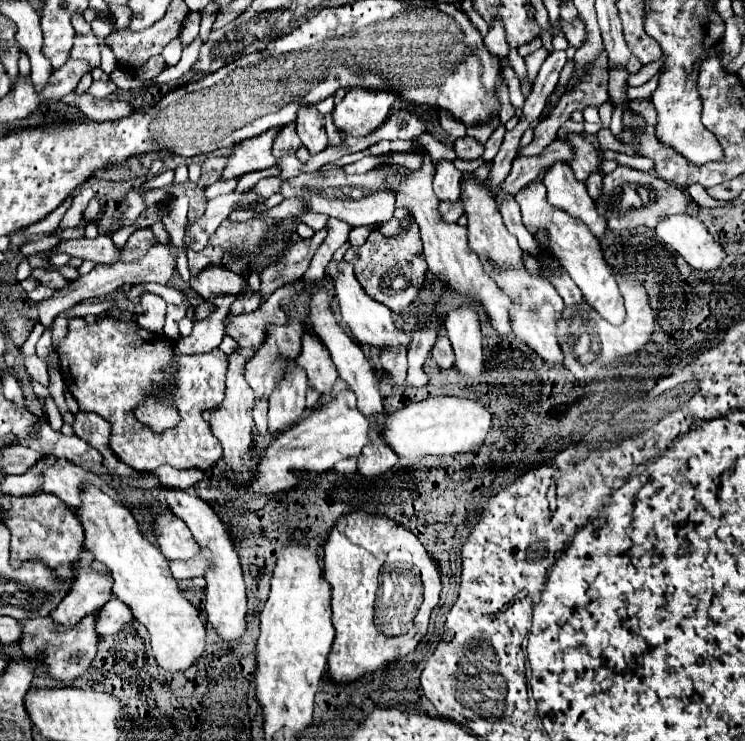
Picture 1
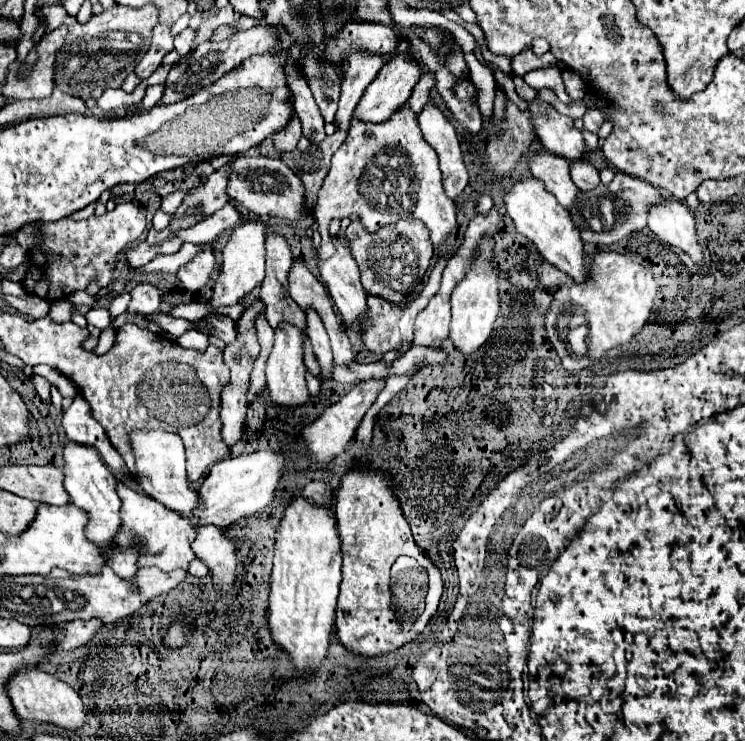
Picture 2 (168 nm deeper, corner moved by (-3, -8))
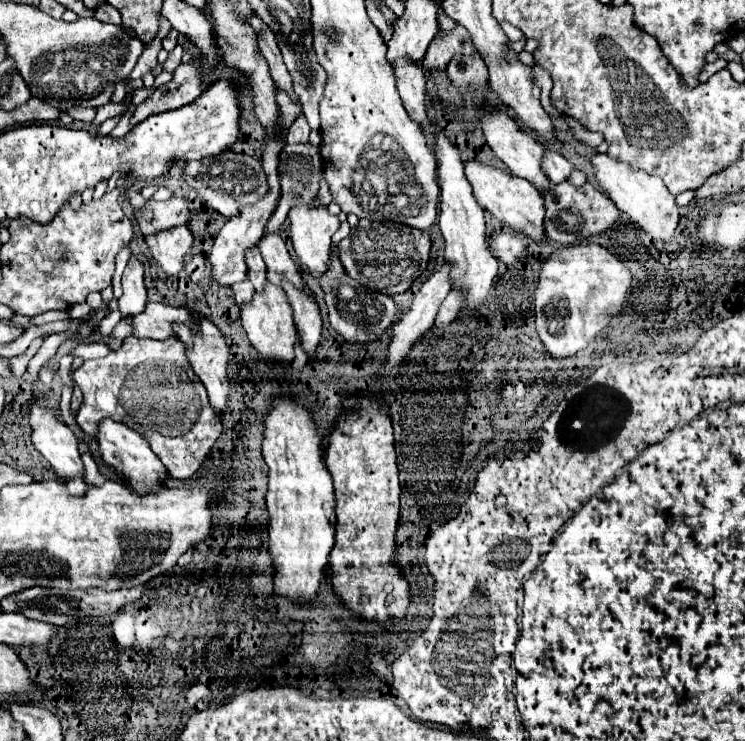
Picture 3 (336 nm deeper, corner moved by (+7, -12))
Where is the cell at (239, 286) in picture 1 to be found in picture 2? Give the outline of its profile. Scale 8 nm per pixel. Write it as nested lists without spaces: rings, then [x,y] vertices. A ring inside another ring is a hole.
[[[202,246],[202,250],[184,266],[178,268],[176,276],[180,278],[182,286],[186,290],[198,292],[208,284],[208,276],[216,270],[216,258],[212,254],[210,246]]]

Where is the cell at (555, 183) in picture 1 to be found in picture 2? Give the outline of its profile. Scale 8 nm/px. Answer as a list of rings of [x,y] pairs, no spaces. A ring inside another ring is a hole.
[[[538,152],[534,156],[530,156],[528,160],[528,168],[530,174],[534,178],[540,178],[544,182],[544,188],[556,196],[556,200],[564,206],[564,208],[572,208],[576,194],[580,192],[572,178],[570,178],[570,170],[568,170],[568,160],[550,152]]]

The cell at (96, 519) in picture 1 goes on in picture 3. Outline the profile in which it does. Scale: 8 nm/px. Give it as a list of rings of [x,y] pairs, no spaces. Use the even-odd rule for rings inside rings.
[[[36,404],[30,406],[30,426],[32,426],[32,444],[50,462],[50,466],[54,468],[58,478],[64,478],[68,492],[72,496],[84,496],[84,492],[90,490],[90,484],[84,482],[84,464],[80,460],[78,440],[72,434],[72,430],[60,418],[56,418],[50,410],[36,406]]]

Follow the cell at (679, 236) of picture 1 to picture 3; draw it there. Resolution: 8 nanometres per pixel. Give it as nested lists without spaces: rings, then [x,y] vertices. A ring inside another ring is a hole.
[[[594,154],[592,164],[594,164],[594,172],[596,172],[600,188],[644,232],[648,232],[654,240],[662,240],[662,242],[668,242],[674,236],[674,230],[676,230],[678,220],[680,220],[678,206],[674,202],[674,196],[668,192],[668,188],[662,184],[662,180],[658,176],[650,176],[650,174],[640,172],[640,170],[632,172],[624,162],[612,160],[606,154]]]

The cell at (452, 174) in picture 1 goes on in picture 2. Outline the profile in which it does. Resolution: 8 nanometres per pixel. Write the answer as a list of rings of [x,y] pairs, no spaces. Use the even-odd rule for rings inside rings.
[[[432,100],[424,104],[422,112],[418,114],[418,122],[426,142],[436,150],[440,158],[444,190],[450,198],[456,198],[468,184],[468,172],[462,160],[458,134]]]

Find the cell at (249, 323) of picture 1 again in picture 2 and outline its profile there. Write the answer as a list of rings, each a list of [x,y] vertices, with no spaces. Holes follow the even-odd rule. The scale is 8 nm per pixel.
[[[208,314],[202,320],[194,322],[194,328],[198,332],[210,334],[210,336],[218,336],[220,340],[224,340],[226,344],[230,344],[232,340],[236,340],[236,322],[228,316],[216,316],[216,314]]]

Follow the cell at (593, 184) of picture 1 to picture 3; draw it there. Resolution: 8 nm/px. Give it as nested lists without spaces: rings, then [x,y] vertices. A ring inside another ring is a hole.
[[[546,152],[546,156],[544,156],[544,172],[554,184],[566,182],[574,170],[576,168],[564,156],[560,156],[558,152]]]

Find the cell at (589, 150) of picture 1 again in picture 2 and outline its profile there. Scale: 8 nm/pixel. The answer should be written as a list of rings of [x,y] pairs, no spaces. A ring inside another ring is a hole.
[[[540,100],[528,102],[528,112],[532,114],[532,126],[542,146],[558,156],[566,156],[568,160],[584,158],[584,136],[574,126],[572,118],[558,114],[550,104]]]

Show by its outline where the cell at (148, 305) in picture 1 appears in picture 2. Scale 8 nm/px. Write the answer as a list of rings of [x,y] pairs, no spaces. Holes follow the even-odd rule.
[[[142,282],[138,286],[134,286],[130,290],[130,304],[128,304],[128,312],[136,312],[136,314],[154,314],[160,308],[160,292],[156,286]]]

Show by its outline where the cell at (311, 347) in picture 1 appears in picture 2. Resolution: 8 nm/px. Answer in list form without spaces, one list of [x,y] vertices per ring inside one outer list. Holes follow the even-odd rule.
[[[308,308],[306,310],[306,334],[314,346],[314,354],[320,362],[322,368],[322,378],[330,378],[330,370],[332,370],[332,350],[330,350],[330,340],[326,334],[326,328],[320,320],[320,316],[316,314],[316,310]]]

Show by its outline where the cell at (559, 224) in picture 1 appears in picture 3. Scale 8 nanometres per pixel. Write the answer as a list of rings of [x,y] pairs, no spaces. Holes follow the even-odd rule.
[[[468,162],[466,164],[466,178],[472,184],[474,196],[478,204],[488,210],[492,216],[496,216],[502,224],[518,232],[520,236],[530,238],[536,244],[542,244],[548,240],[546,230],[544,230],[544,214],[546,208],[542,204],[542,194],[524,178],[506,174],[502,170],[496,170],[492,166],[484,166],[478,162]]]

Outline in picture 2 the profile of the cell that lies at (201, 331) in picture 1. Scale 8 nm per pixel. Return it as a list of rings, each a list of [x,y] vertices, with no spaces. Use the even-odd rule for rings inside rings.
[[[254,220],[238,224],[232,230],[232,234],[222,250],[220,272],[216,278],[214,296],[212,296],[210,304],[214,304],[214,306],[238,304],[248,292],[252,292],[256,286],[262,284],[262,280],[264,280],[264,236],[266,236],[266,224],[254,222]]]

